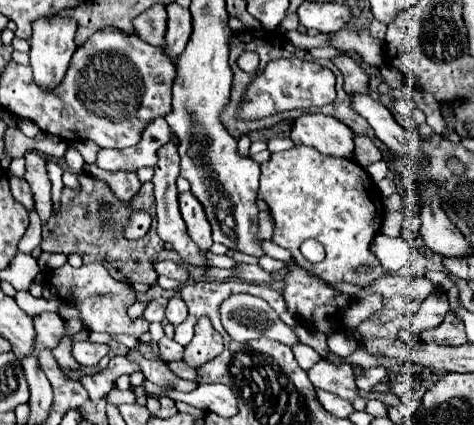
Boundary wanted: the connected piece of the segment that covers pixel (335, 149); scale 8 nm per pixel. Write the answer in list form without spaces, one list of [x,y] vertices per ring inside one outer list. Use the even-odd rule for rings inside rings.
[[[305,114],[295,120],[291,130],[295,144],[305,144],[321,152],[323,156],[351,158],[353,156],[353,132],[343,122],[325,114]]]

